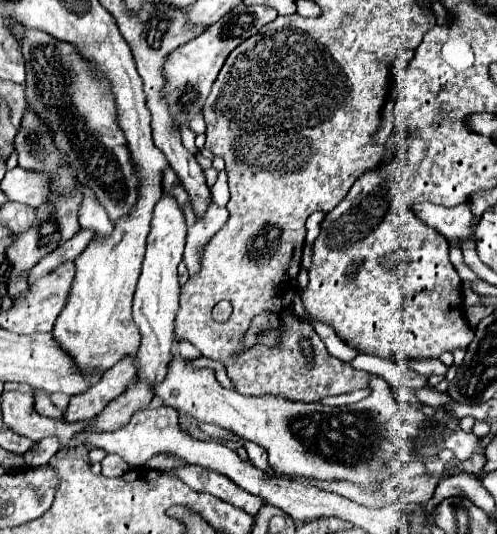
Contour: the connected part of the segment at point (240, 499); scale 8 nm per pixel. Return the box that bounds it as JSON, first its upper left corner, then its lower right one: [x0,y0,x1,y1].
[173,465,265,517]

